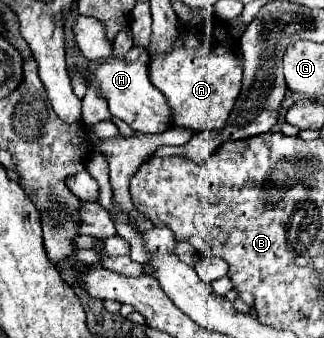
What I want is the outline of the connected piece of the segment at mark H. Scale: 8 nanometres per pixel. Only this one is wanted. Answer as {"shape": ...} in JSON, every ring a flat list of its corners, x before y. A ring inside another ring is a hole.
{"shape":[[133,46,133,50,121,60,107,60,97,68,95,78,101,86,101,96,109,102,109,110,113,116,125,120,135,132,165,132,171,128,171,108,167,106,165,96,153,88,149,80,149,52,141,46]]}

